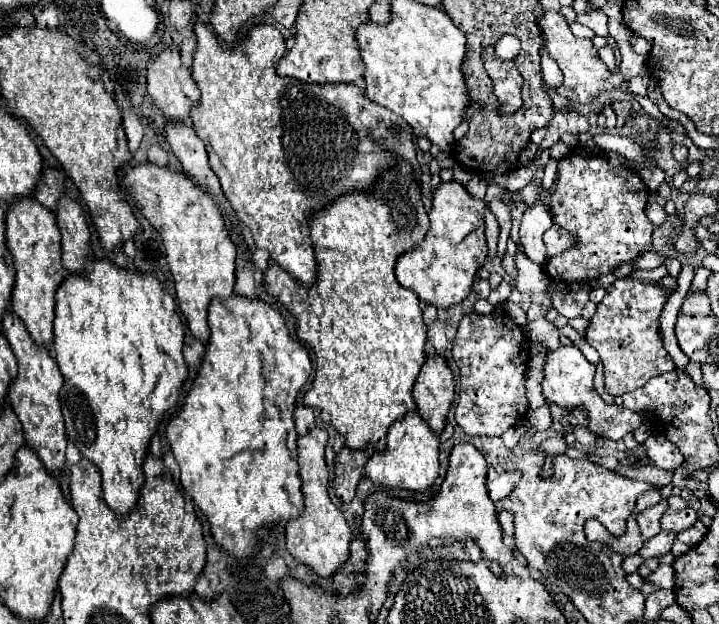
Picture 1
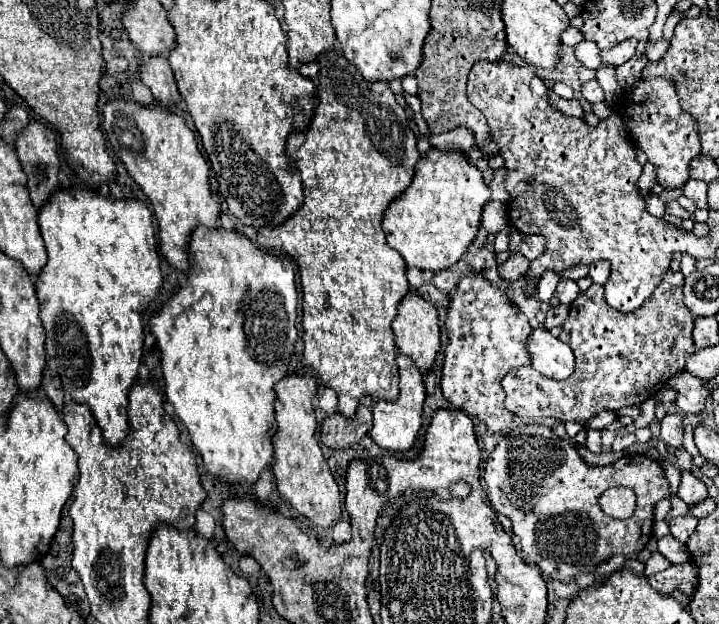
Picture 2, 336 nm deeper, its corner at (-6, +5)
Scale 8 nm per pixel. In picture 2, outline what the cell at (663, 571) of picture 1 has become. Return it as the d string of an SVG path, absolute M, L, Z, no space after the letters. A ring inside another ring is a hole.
M686 563L686 565L670 565L668 569L650 575L648 583L658 593L666 593L668 595L670 591L680 589L680 591L686 591L686 595L692 595L698 579L696 579L694 565Z

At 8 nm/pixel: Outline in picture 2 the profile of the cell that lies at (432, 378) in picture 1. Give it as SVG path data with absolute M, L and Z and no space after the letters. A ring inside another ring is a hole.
M408 293L398 307L398 317L392 323L392 329L396 335L396 347L400 349L400 353L410 357L416 363L416 367L422 371L422 375L428 375L428 371L434 369L436 355L440 351L440 319L438 319L436 307L424 301L420 295Z

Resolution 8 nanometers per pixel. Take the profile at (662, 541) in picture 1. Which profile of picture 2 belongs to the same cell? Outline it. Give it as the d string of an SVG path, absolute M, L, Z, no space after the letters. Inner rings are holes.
M692 515L676 517L676 519L672 519L672 521L670 521L670 533L672 533L678 541L686 543L686 539L694 533L696 523L698 523L698 519L696 519L696 517L692 517Z

